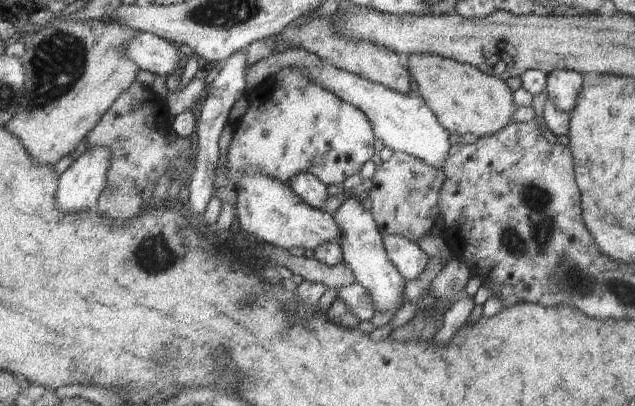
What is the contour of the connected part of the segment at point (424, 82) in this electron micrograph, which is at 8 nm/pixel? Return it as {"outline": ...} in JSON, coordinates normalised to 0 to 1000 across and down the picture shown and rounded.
{"outline":[[[655,131],[635,140],[635,160],[658,207],[661,236],[687,278],[710,330],[745,330],[751,340],[780,333],[809,300],[816,266],[795,200],[770,185],[750,160],[729,155],[687,131]]]}

